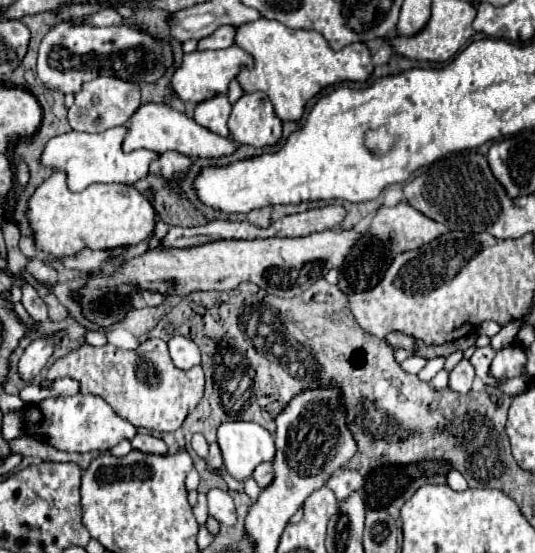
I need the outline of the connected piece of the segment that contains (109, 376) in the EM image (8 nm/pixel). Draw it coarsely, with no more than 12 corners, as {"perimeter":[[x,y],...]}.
{"perimeter":[[166,341],[82,345],[46,379],[74,377],[134,427],[176,431],[204,393]]}

